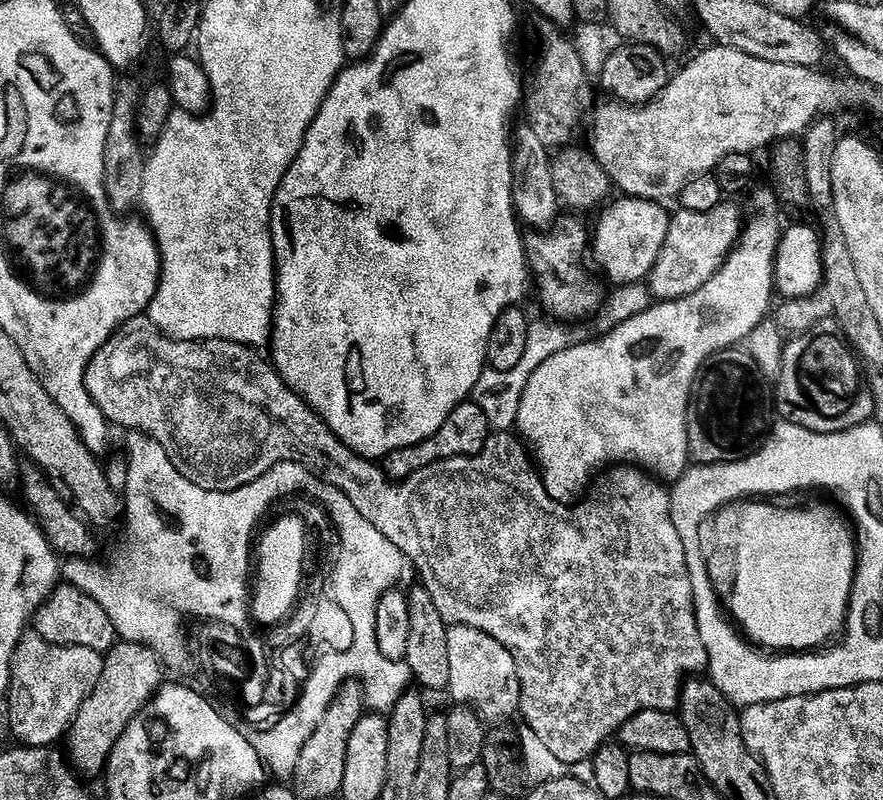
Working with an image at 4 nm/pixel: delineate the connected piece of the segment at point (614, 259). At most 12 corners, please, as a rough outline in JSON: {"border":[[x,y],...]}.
{"border":[[663,203],[599,213],[596,256],[616,286],[647,281],[666,242]]}

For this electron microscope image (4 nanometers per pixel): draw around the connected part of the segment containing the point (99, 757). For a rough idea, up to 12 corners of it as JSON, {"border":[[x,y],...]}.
{"border":[[120,640],[66,733],[67,763],[101,775],[160,691],[160,655]]}

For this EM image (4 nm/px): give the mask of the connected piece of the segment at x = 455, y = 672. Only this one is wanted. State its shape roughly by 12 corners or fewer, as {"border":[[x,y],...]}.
{"border":[[469,624],[446,634],[447,691],[488,722],[519,713],[518,666]]}

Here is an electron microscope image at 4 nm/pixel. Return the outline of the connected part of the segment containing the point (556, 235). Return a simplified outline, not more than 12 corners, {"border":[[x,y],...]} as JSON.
{"border":[[584,228],[524,236],[540,304],[556,322],[595,317],[606,292],[580,261]]}

